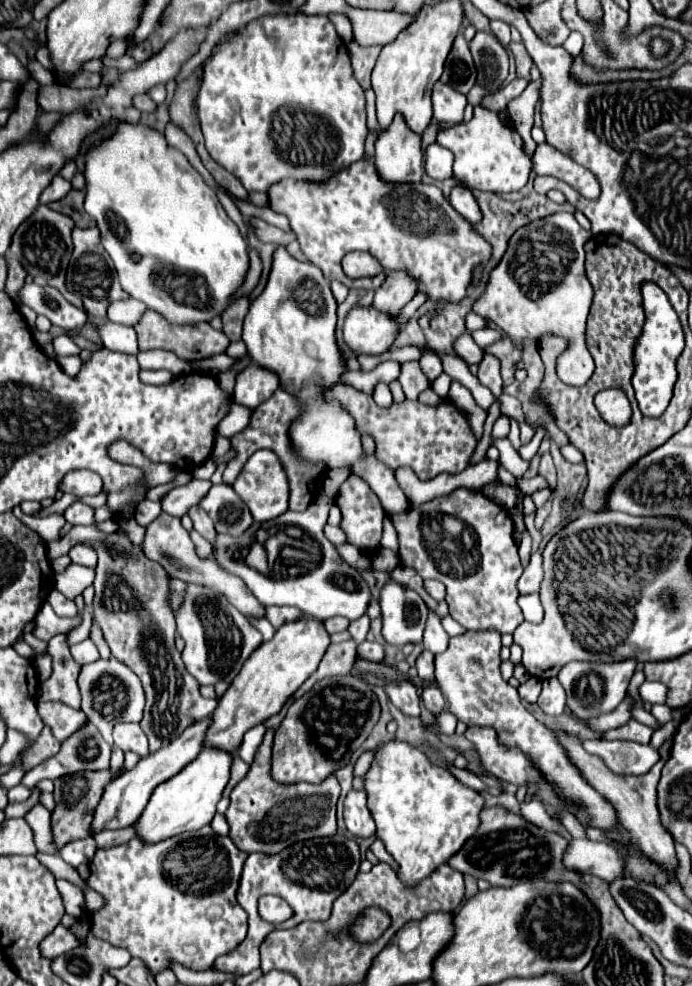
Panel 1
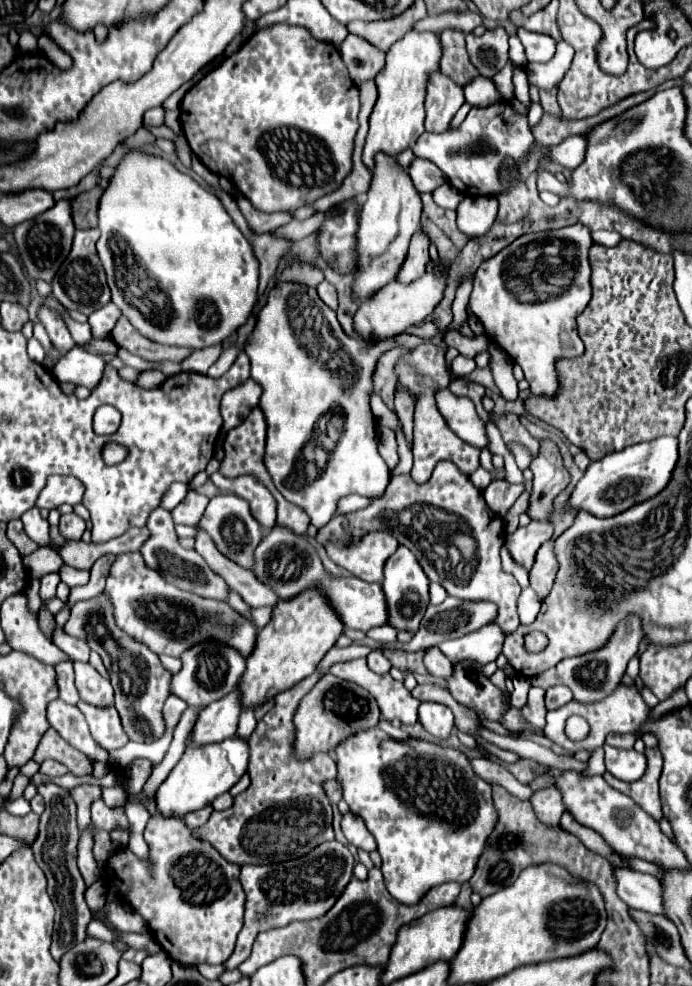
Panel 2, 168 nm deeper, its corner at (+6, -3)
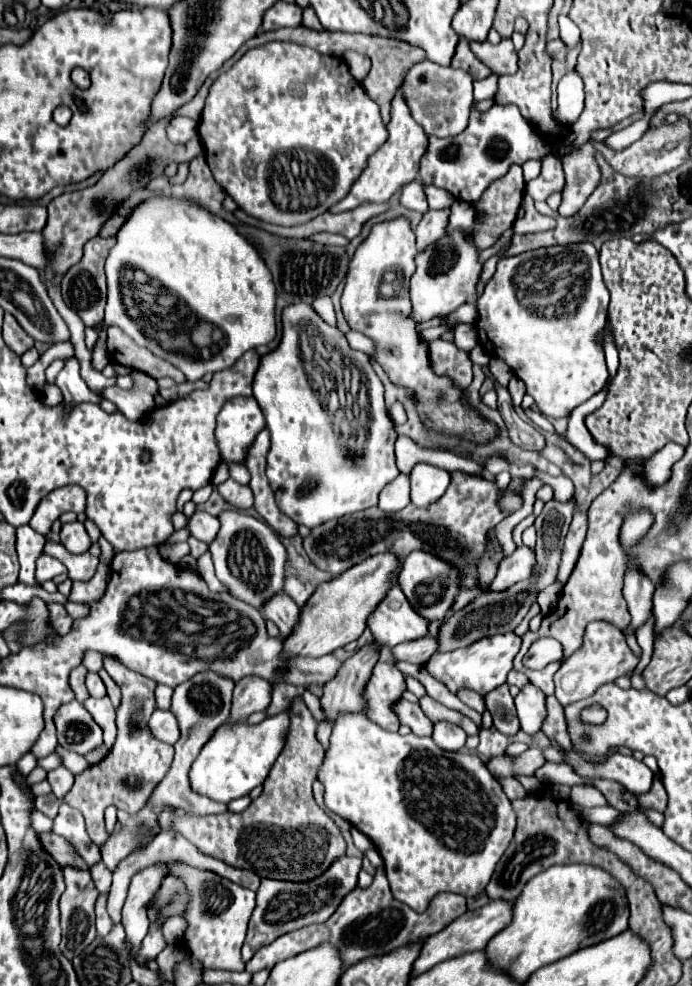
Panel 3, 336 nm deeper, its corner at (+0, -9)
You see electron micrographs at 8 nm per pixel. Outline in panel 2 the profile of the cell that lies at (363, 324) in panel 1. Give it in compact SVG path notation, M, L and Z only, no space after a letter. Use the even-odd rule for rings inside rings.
M433 262L427 264L427 274L419 280L415 280L413 284L399 284L399 282L391 282L385 288L381 288L379 292L375 292L375 296L363 300L353 316L353 328L359 336L363 336L365 340L387 340L387 338L395 338L399 334L403 334L409 326L415 326L419 322L423 322L435 308L435 304L441 300L443 296L443 288L445 288L445 276L447 276L447 264L441 262L441 278L437 278L433 274Z

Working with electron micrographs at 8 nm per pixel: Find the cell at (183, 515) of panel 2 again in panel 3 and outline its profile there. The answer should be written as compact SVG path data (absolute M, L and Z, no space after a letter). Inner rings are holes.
M197 510L189 520L189 528L191 528L191 536L211 544L219 532L219 520L203 510Z

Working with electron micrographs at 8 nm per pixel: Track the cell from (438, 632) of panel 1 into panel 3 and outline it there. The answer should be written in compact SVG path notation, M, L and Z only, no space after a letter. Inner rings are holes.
M461 690L461 694L457 694L469 708L473 708L473 710L477 710L479 714L483 714L485 712L485 702L483 702L483 698L481 696L477 696L477 694L473 694L471 690Z

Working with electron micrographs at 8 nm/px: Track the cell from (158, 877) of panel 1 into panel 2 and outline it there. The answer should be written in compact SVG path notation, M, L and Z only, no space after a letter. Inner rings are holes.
M151 816L145 828L145 842L149 846L149 860L137 858L129 848L117 850L107 860L105 880L109 888L113 888L119 898L123 898L137 914L145 918L147 926L153 930L153 936L171 960L185 966L223 964L231 956L237 934L243 926L245 896L239 884L241 866L223 860L223 856L219 856L219 852L207 844L207 840L193 836L183 820L159 820L159 816Z

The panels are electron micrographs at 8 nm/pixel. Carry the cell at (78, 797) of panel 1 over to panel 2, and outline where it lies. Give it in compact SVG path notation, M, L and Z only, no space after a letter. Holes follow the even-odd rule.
M47 782L37 786L37 790L45 798L45 812L39 818L39 834L29 848L35 856L35 862L41 866L41 870L49 880L49 896L55 904L55 932L53 932L51 956L55 960L61 960L65 952L69 952L75 944L79 944L85 938L85 926L91 920L91 910L83 898L87 886L75 864L77 842L79 842L77 806L69 788L61 788L57 784Z

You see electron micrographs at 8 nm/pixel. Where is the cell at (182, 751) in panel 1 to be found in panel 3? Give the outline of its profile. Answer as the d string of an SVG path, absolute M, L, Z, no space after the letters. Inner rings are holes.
M249 676L237 682L229 722L243 722L253 712L265 712L271 704L271 690L273 684L259 676Z

